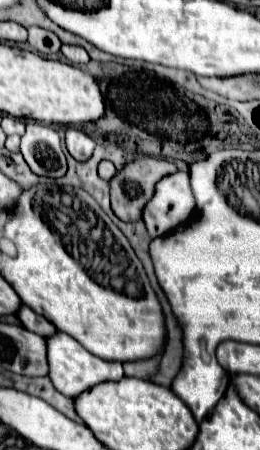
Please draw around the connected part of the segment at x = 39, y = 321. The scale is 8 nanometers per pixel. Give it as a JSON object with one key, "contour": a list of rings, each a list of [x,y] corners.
{"contour":[[[21,305],[17,317],[21,319],[21,323],[23,323],[25,329],[29,329],[29,331],[41,335],[41,337],[53,337],[53,333],[57,331],[55,325],[51,325],[45,317],[37,315],[37,313],[35,313],[33,309],[29,309],[27,305]]]}

